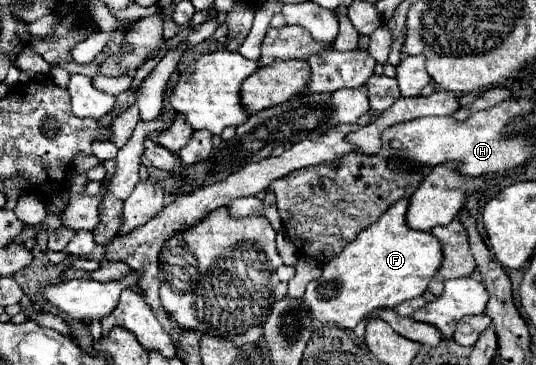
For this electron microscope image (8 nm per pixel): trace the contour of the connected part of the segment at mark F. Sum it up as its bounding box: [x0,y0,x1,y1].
[303,198,441,330]

